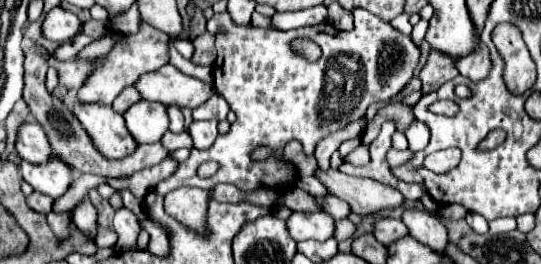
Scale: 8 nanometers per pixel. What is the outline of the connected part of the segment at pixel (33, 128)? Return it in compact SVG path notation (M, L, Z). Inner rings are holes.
M24 121L18 127L16 151L24 161L30 161L30 163L46 163L52 157L52 149L46 133L38 123L32 123L32 121Z

